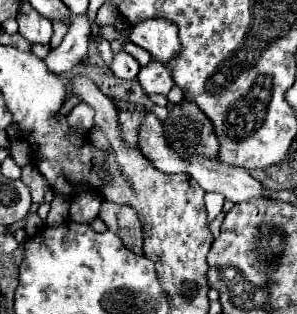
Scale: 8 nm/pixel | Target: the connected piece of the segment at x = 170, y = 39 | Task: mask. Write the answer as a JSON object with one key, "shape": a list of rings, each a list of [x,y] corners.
{"shape":[[[145,20],[131,28],[133,44],[145,48],[155,60],[167,64],[181,52],[179,28],[171,20]]]}

